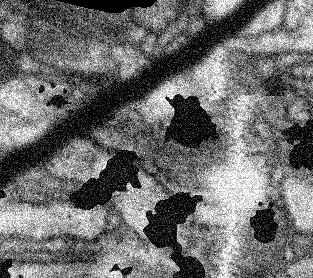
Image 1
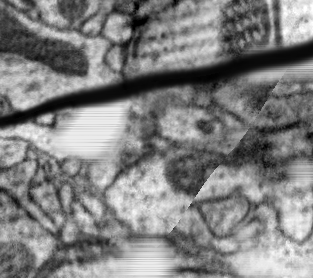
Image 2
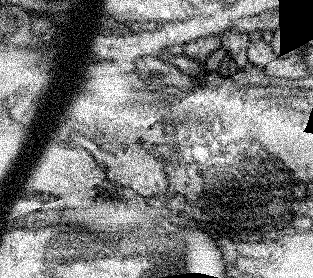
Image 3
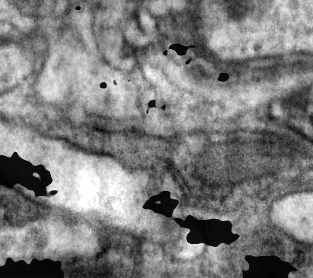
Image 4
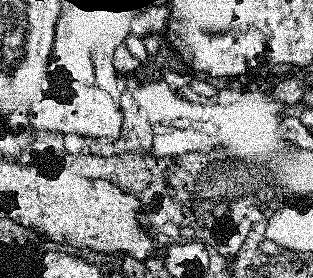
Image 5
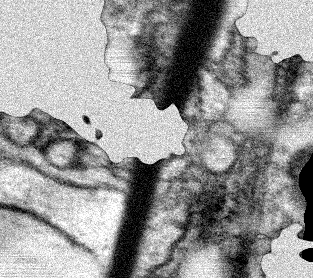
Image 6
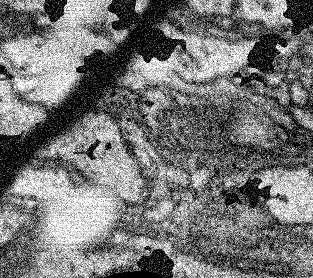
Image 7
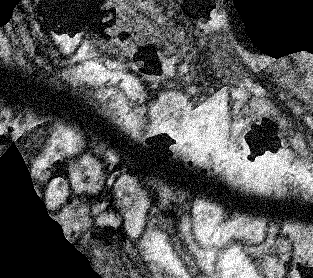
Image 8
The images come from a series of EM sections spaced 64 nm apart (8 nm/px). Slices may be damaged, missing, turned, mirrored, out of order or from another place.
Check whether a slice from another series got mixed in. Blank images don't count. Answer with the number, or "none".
2

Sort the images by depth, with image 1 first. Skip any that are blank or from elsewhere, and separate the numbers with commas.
1, 8, 3, 7, 4, 5, 6

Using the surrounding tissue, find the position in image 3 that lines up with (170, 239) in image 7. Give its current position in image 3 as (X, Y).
(197, 223)

